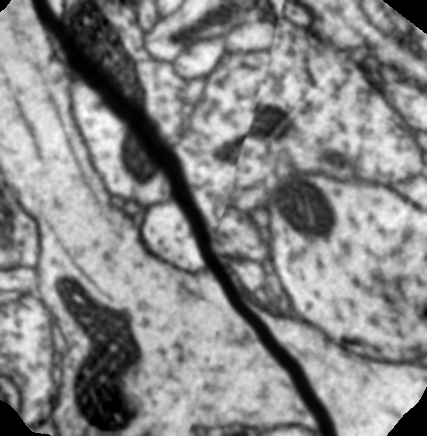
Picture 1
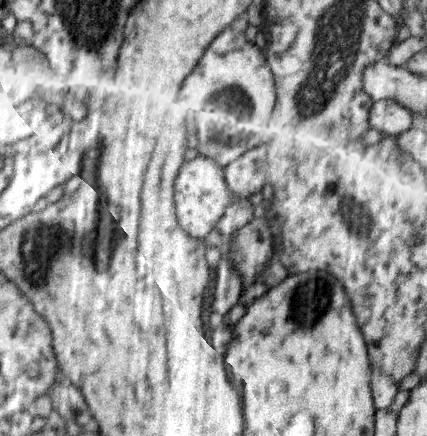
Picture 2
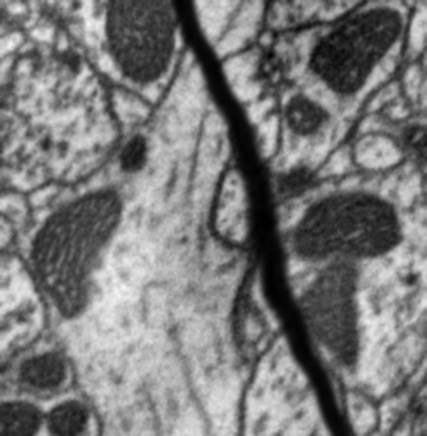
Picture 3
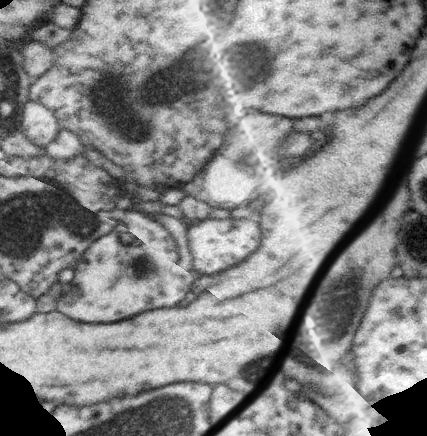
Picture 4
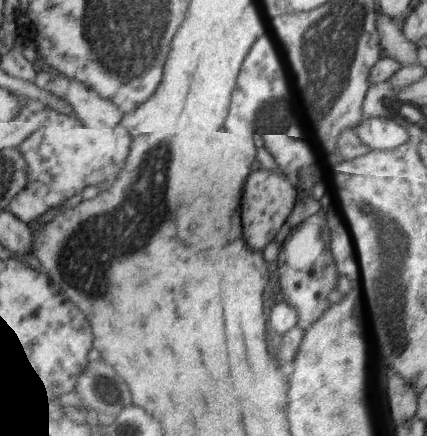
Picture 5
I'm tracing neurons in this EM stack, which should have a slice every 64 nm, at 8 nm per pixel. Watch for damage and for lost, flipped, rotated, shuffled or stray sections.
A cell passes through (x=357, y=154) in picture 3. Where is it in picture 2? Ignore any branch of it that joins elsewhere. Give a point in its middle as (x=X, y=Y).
(x=393, y=121)

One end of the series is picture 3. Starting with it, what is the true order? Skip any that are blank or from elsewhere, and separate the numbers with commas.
3, 4, 5, 1, 2

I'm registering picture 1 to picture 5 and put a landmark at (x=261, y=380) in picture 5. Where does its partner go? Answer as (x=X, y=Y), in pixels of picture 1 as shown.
(x=290, y=335)

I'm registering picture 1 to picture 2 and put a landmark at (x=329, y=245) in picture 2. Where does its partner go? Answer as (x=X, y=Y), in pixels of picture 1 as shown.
(x=262, y=158)

